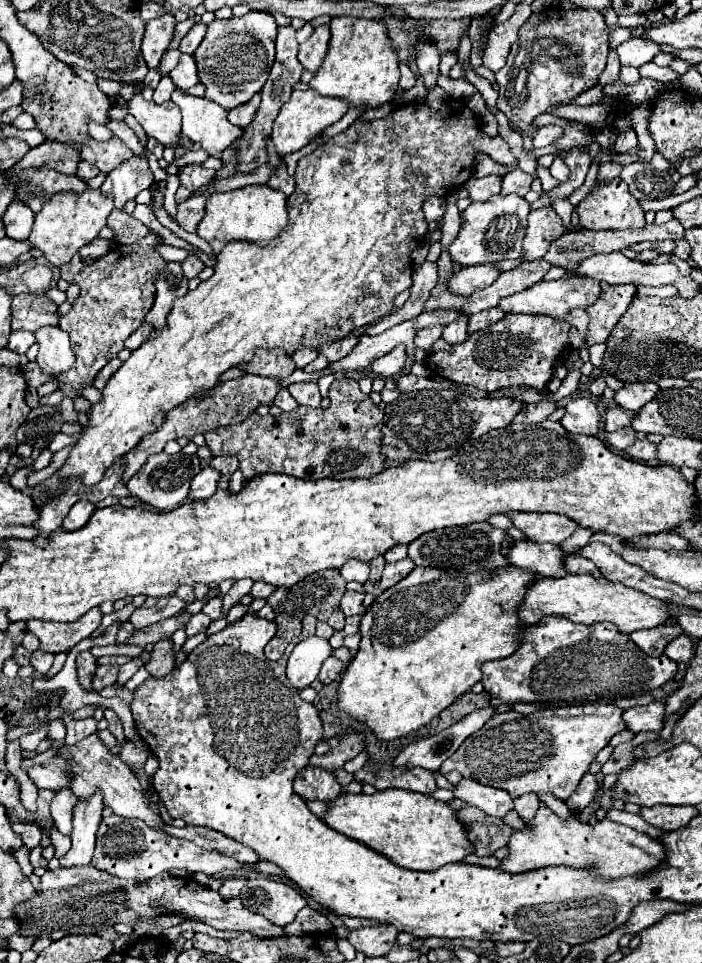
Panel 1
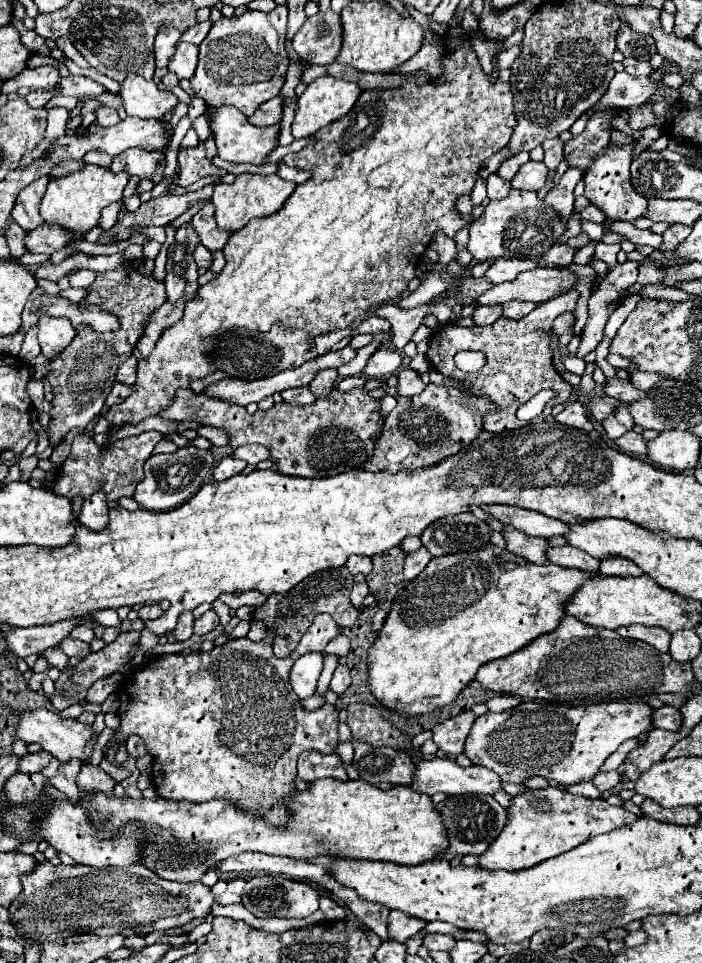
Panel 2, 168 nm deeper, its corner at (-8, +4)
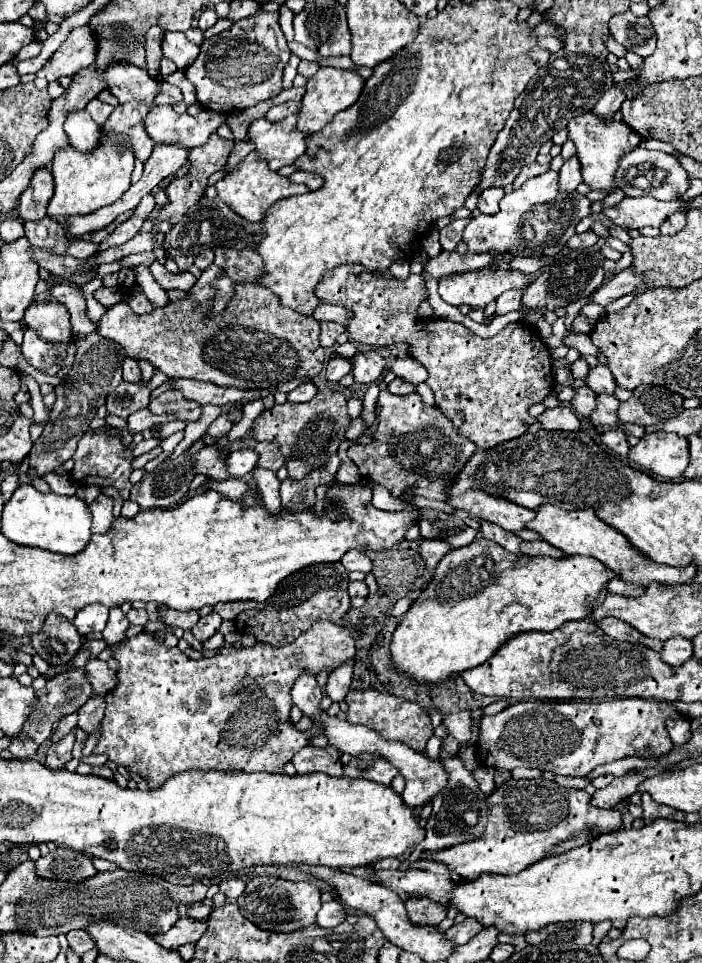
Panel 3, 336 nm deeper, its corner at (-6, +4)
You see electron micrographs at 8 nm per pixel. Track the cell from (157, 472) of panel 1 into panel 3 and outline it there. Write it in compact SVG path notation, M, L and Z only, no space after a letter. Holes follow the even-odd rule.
M195 441L181 457L163 461L155 471L145 473L143 479L133 485L131 501L139 503L141 509L169 509L179 505L179 501L189 491L189 483L195 477L191 457L203 447L201 441Z

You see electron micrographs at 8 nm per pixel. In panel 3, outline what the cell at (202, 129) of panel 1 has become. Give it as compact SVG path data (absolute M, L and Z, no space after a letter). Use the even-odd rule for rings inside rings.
M297 115L285 117L279 123L257 119L249 127L249 139L255 143L257 153L273 171L293 165L307 149L307 133L297 129Z

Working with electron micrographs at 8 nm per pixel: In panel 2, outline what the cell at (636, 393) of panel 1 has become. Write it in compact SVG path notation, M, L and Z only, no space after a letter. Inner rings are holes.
M607 379L605 383L605 393L613 399L619 399L619 401L627 401L627 403L633 403L633 401L641 401L641 397L645 397L645 391L643 389L637 389L631 385L631 381L625 381L625 379Z

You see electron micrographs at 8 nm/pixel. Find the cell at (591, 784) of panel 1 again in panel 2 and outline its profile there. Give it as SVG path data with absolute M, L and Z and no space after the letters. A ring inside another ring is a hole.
M607 771L607 773L597 773L595 779L593 779L593 785L603 793L603 791L609 791L613 789L617 783L619 783L621 775L617 771Z

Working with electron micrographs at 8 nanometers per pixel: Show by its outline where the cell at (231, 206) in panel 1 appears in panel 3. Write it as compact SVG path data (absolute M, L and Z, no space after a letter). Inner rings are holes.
M251 151L227 177L219 179L215 183L217 187L217 193L219 197L237 213L241 215L243 219L247 221L263 221L263 217L267 215L267 209L279 201L279 199L285 199L285 197L293 197L293 195L301 195L301 193L307 193L307 185L297 185L297 183L291 183L289 177L281 177L277 171L271 171L269 165L261 159L261 157L255 157L255 153Z

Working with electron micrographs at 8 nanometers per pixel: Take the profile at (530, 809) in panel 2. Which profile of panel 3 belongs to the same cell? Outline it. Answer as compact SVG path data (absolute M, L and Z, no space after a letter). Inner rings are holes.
M509 779L497 785L491 795L487 795L487 827L483 835L471 841L459 843L449 849L435 853L423 853L421 859L447 865L463 881L473 881L483 873L495 875L515 875L525 867L541 861L545 853L567 841L577 831L591 829L619 829L621 815L615 809L597 809L589 803L589 795L583 789L567 789L557 781L549 779Z

